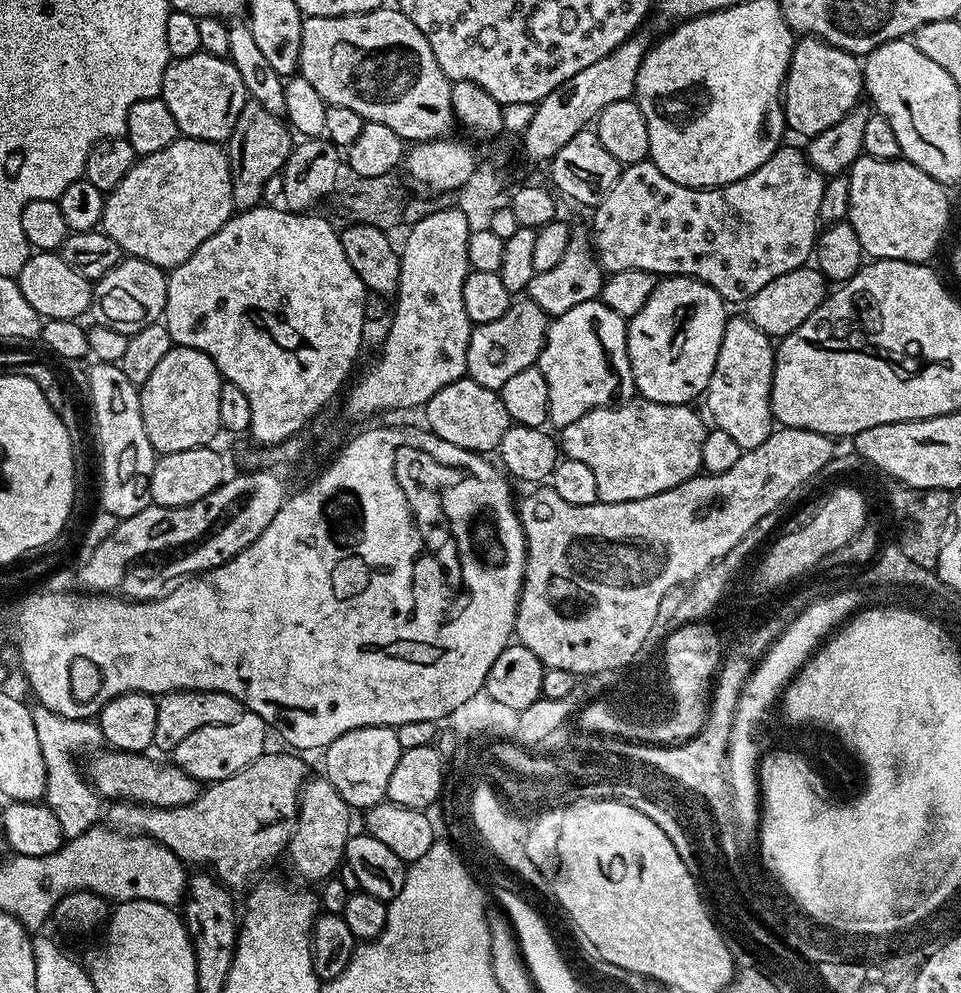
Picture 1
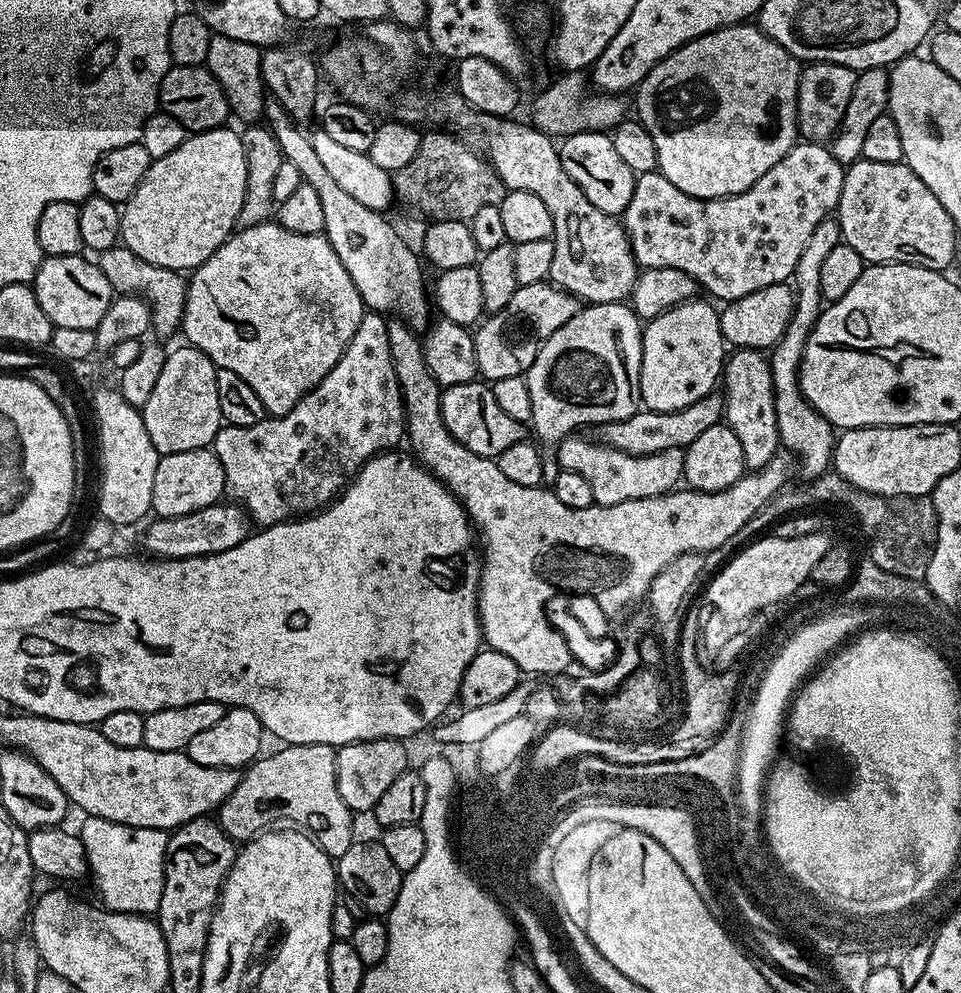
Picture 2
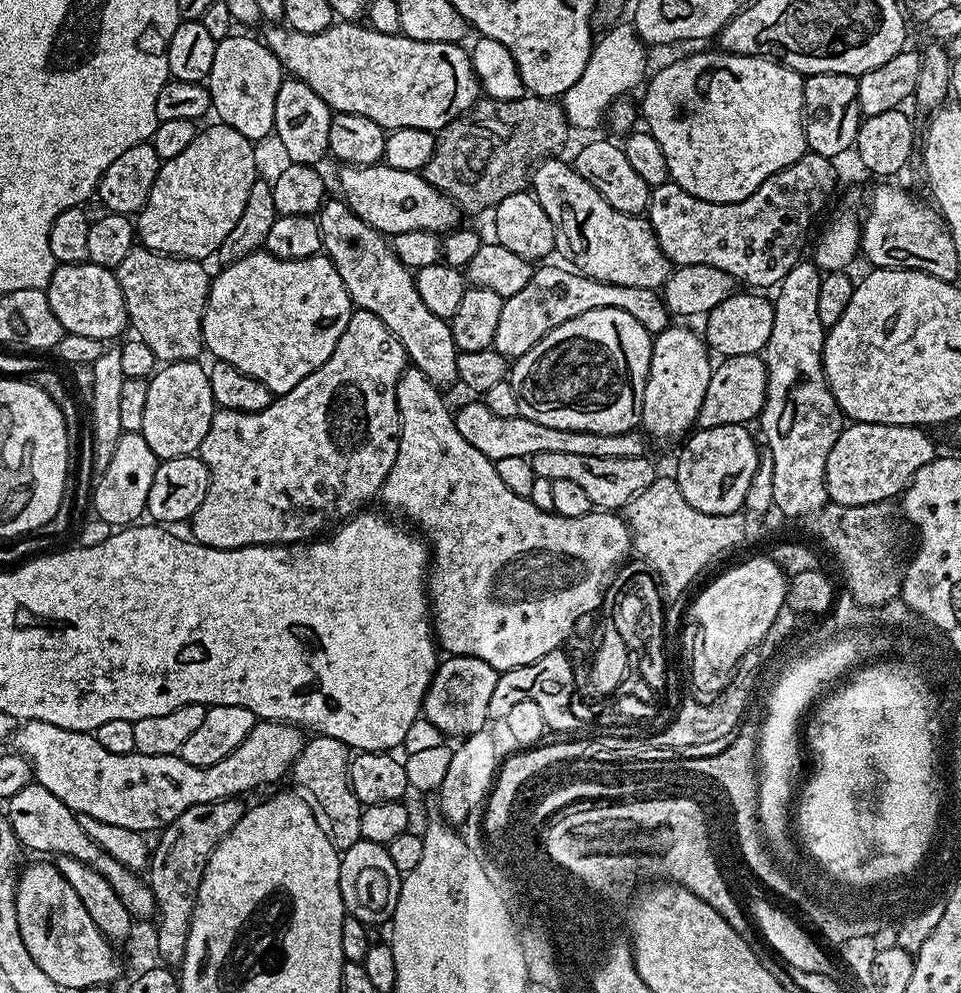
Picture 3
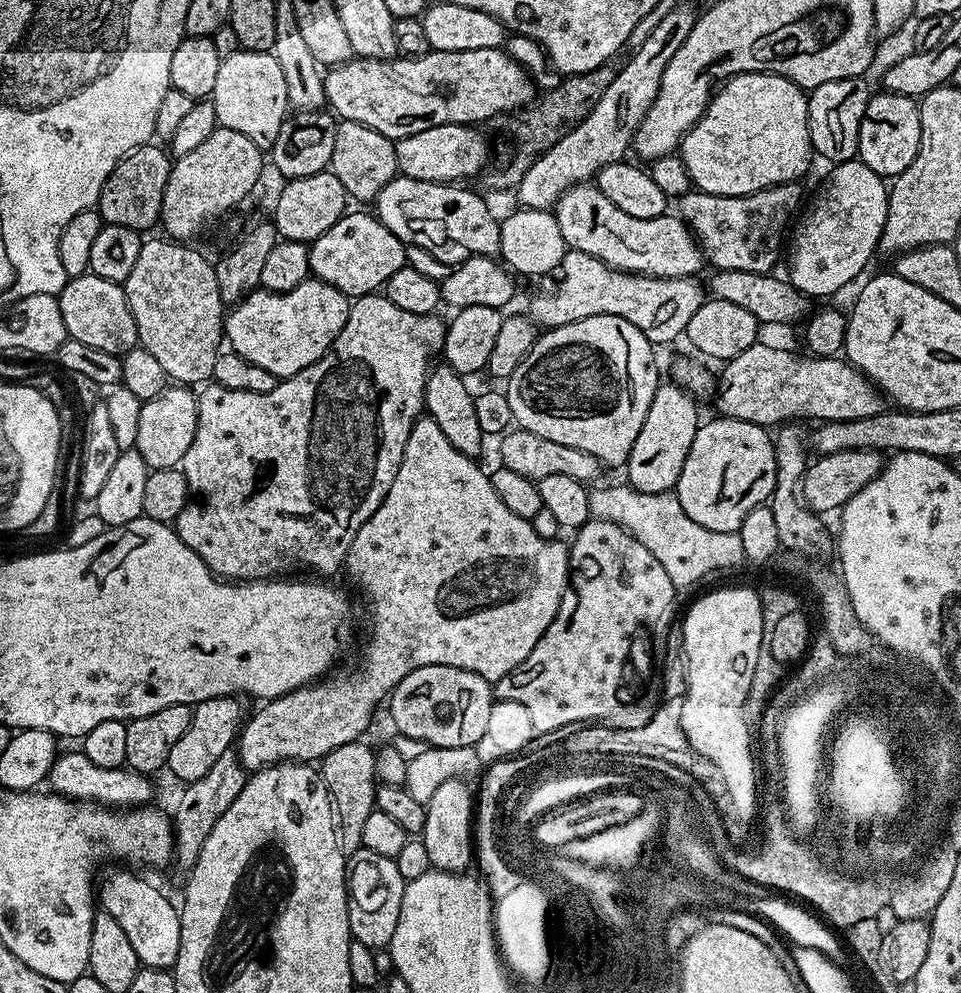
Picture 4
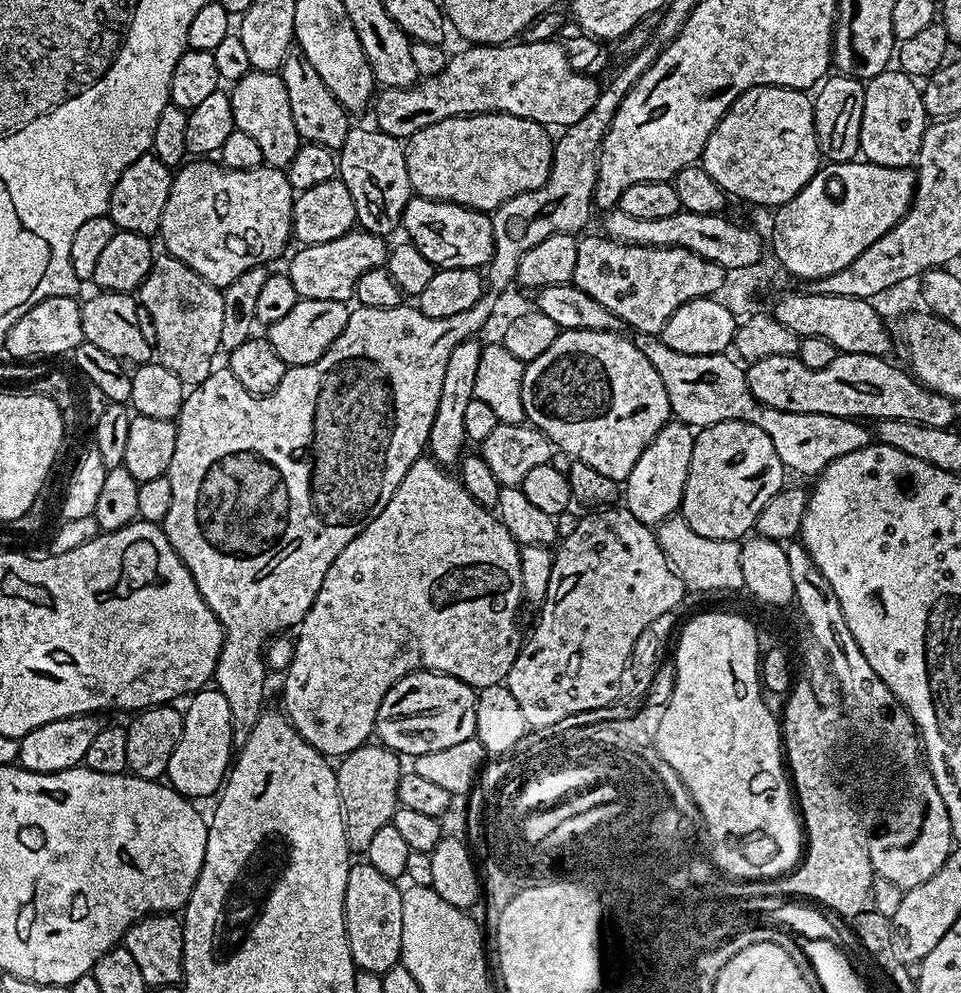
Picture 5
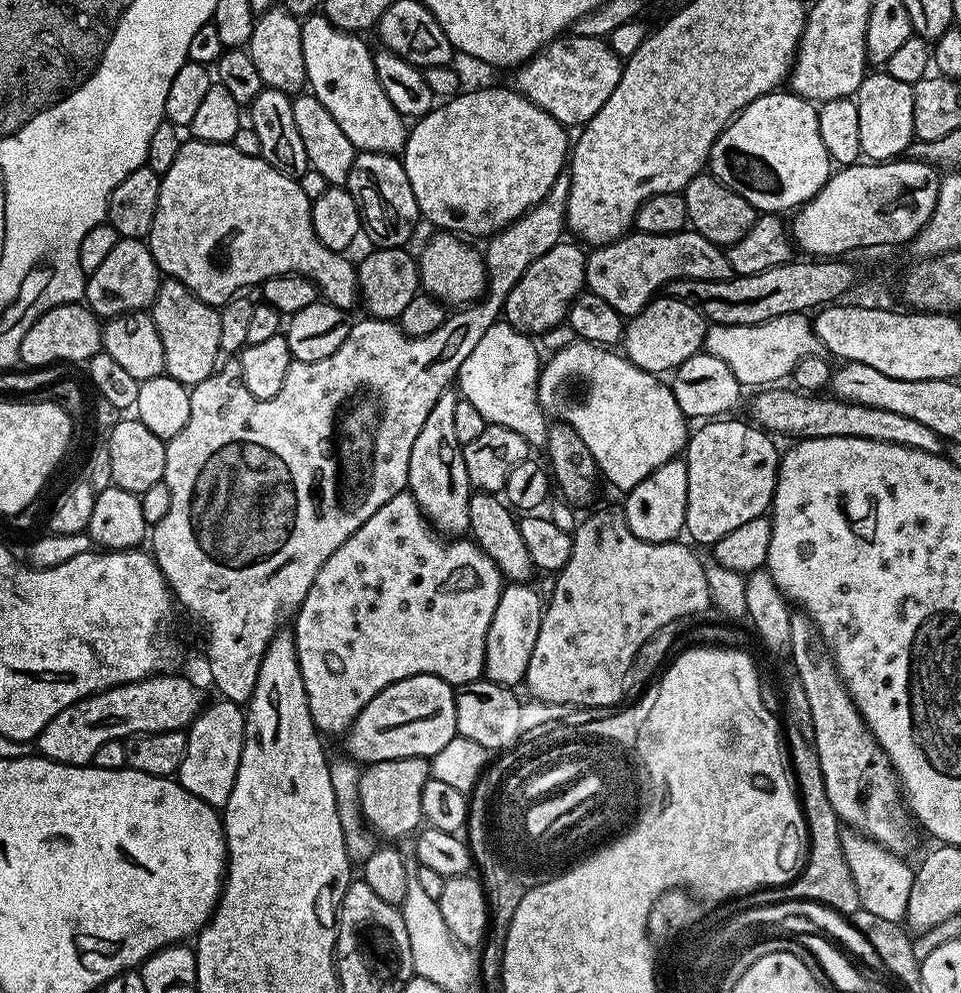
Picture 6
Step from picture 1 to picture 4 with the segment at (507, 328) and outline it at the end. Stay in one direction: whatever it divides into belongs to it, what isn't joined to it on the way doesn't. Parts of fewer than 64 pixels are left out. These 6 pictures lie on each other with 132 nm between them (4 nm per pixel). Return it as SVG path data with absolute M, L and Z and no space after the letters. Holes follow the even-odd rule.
M575 250L565 251L560 267L555 274L539 281L540 289L532 296L532 309L530 315L541 329L557 328L563 324L569 324L575 320L585 320L595 316L617 316L626 318L648 339L652 345L668 344L687 333L690 326L690 318L704 305L706 288L699 284L696 276L678 276L676 278L658 278L657 276L643 276L637 272L623 272L617 268L611 268L598 258L590 254L582 254Z

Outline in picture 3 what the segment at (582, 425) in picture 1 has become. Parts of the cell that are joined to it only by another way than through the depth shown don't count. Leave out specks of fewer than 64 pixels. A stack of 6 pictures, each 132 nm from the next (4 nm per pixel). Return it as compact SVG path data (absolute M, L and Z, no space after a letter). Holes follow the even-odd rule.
M547 453L534 454L530 459L536 478L548 478L552 482L567 478L570 482L578 482L578 487L589 496L596 510L623 510L658 476L658 470L648 461L647 455L638 458L586 458L582 454Z

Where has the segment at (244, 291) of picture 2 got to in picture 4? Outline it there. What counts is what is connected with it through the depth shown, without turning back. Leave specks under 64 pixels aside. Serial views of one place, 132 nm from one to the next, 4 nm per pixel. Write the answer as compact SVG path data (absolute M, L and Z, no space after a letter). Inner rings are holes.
M315 278L303 280L289 292L249 292L227 313L224 334L231 351L270 370L278 378L293 376L318 362L338 338L350 307L349 297Z

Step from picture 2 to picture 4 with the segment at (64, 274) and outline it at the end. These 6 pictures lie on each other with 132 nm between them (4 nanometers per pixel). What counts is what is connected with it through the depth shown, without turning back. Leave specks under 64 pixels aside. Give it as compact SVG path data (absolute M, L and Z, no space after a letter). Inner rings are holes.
M91 274L73 276L60 291L58 299L62 320L66 322L71 339L86 342L98 350L106 350L106 354L118 357L123 357L125 352L139 345L138 326L121 285Z

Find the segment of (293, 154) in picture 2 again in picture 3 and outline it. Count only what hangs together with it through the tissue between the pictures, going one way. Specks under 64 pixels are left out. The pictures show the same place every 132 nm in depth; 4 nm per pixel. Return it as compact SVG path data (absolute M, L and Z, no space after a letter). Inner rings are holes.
M340 198L337 200L327 199L318 213L318 219L320 233L323 236L323 249L338 270L338 274L341 275L353 305L356 308L366 309L367 312L381 318L383 324L402 342L409 363L422 370L422 374L434 382L436 387L447 388L446 386L451 383L454 384L457 381L457 358L460 351L455 345L449 321L438 318L423 305L422 298L418 295L413 271L397 258L389 239L362 221Z

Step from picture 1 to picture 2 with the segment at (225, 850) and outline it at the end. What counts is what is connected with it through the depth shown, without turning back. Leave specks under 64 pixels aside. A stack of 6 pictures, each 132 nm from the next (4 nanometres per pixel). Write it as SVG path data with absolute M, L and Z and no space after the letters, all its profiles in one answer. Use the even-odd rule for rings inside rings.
M284 744L277 752L261 755L243 769L238 786L218 809L218 823L224 833L237 842L247 842L269 827L272 816L289 816L293 825L314 834L314 839L327 856L338 858L350 850L357 839L354 813L338 794L336 748L330 744Z

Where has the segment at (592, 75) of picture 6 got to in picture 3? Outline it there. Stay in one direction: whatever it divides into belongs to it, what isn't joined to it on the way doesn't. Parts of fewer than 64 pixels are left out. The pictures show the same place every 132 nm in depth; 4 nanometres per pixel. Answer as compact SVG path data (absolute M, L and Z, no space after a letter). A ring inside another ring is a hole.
M334 22L318 34L302 34L287 26L269 28L272 29L263 33L262 39L289 77L305 80L333 113L362 114L362 118L378 122L385 130L413 128L439 133L441 128L454 122L454 118L469 112L482 96L469 49L459 43L422 42L403 34L378 34L378 30L364 22Z

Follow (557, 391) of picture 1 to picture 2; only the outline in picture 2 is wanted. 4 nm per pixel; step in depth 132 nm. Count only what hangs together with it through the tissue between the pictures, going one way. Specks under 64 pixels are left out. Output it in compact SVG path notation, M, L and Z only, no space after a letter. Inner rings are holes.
M627 303L618 304L588 304L581 307L580 312L570 318L570 322L566 322L566 326L562 326L554 334L550 334L550 338L541 343L536 357L533 358L531 366L526 373L528 381L528 389L530 390L530 406L532 407L532 418L530 428L536 431L535 439L541 445L549 444L555 446L564 439L565 436L575 433L577 430L584 430L584 427L595 426L597 424L605 424L606 422L614 422L622 418L630 418L641 407L640 398L640 363L642 362L642 322L637 318L636 313L632 311Z

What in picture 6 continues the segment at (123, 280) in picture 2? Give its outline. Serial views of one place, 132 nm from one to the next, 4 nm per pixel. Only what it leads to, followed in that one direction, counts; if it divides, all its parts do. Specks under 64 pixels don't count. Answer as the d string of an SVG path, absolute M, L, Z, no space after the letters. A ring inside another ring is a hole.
M164 278L150 306L150 315L158 330L158 338L162 338L162 350L166 354L164 370L167 375L191 386L210 378L217 371L216 359L222 356L218 346L222 322L219 311L213 305L202 302L202 298L182 286L182 282Z

